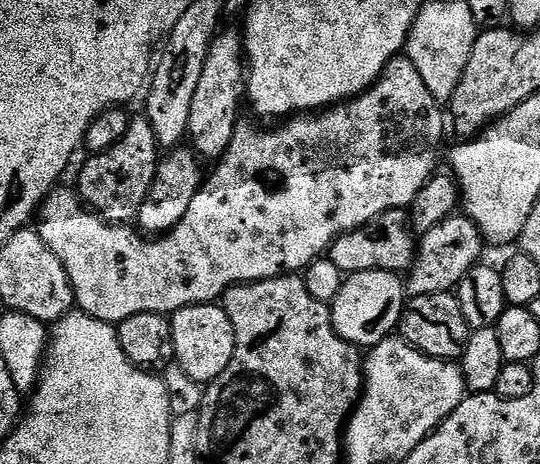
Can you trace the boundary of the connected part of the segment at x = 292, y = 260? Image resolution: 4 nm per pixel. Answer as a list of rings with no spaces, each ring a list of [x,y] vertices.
[[[401,54],[388,63],[388,68],[380,75],[380,79],[370,85],[361,96],[353,96],[351,100],[346,100],[342,104],[333,104],[331,108],[311,114],[300,114],[295,118],[285,119],[279,126],[264,126],[268,127],[264,129],[260,129],[256,124],[237,123],[230,146],[213,167],[217,168],[213,170],[212,176],[210,172],[204,183],[200,185],[194,202],[190,202],[190,210],[186,210],[186,218],[182,218],[182,222],[178,222],[178,226],[174,226],[169,232],[149,238],[128,224],[114,224],[111,220],[97,216],[73,189],[71,192],[70,189],[64,188],[65,186],[53,188],[52,193],[40,205],[38,231],[42,242],[46,242],[50,250],[54,250],[54,254],[62,262],[70,278],[75,307],[102,322],[119,326],[124,320],[136,314],[147,312],[171,314],[191,304],[210,304],[219,301],[224,291],[235,284],[252,284],[255,280],[269,280],[275,276],[303,273],[308,265],[327,253],[332,241],[338,237],[345,236],[350,230],[378,218],[378,214],[391,208],[411,209],[422,186],[426,186],[426,182],[438,171],[436,163],[440,160],[440,143],[444,140],[444,116],[446,120],[445,109],[443,112],[440,108],[443,108],[441,101],[436,100],[434,94],[430,94],[430,90],[426,90],[426,82],[422,82],[422,74],[418,74],[414,62],[410,62],[407,55]]]

